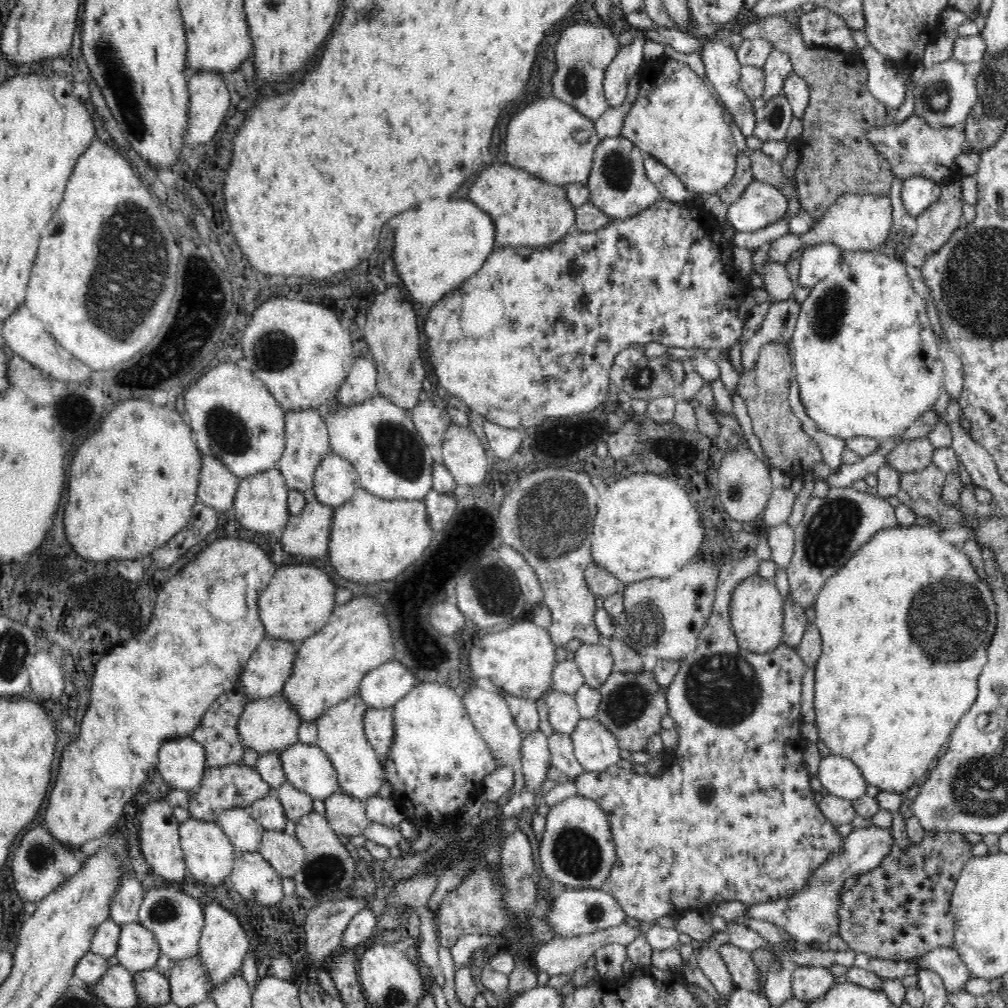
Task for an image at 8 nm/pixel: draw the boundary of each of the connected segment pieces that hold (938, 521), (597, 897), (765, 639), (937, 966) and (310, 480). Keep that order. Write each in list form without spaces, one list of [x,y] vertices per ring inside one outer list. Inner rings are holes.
[[[935,465],[917,472],[900,473],[897,498],[918,518],[930,518],[938,530],[966,524],[960,506],[948,506],[942,499],[946,474]]]
[[[567,888],[565,892],[554,898],[552,906],[548,908],[548,912],[544,916],[544,922],[550,926],[550,930],[556,936],[574,934],[575,937],[621,925],[625,923],[625,917],[625,912],[621,910],[620,904],[605,888],[600,890]]]
[[[756,572],[736,584],[730,594],[729,620],[739,645],[753,653],[771,651],[779,645],[783,635],[784,606],[782,597],[772,579]]]
[[[938,948],[914,962],[919,968],[927,968],[936,972],[943,980],[947,992],[964,991],[964,984],[971,977],[968,965],[960,959],[960,954],[955,948]]]
[[[319,408],[308,411],[289,411],[285,414],[285,449],[277,468],[281,472],[289,491],[304,493],[314,484],[314,473],[320,461],[330,452],[329,432]]]

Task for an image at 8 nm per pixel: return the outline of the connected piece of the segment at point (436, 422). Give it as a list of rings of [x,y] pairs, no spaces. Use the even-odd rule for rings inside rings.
[[[420,402],[415,408],[408,410],[408,414],[423,442],[428,446],[442,444],[447,426],[438,406],[434,406],[432,402]]]

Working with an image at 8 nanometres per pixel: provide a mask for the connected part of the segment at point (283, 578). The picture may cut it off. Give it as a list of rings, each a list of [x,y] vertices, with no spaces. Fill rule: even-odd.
[[[318,563],[314,566],[284,566],[275,570],[258,602],[259,619],[266,636],[299,644],[318,633],[328,623],[334,610],[334,592],[337,587],[338,583],[334,579],[330,580]]]

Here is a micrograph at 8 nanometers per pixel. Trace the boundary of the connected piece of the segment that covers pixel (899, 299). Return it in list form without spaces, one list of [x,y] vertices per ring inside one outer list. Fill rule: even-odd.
[[[882,250],[857,251],[856,254],[850,252],[842,260],[835,262],[832,270],[810,289],[807,298],[800,305],[801,309],[797,314],[796,327],[790,343],[793,372],[800,386],[800,401],[817,430],[844,441],[852,436],[865,436],[878,440],[886,437],[900,437],[915,420],[932,410],[943,390],[946,365],[939,350],[940,340],[934,334],[932,324],[926,314],[925,300],[914,291],[905,263]]]

